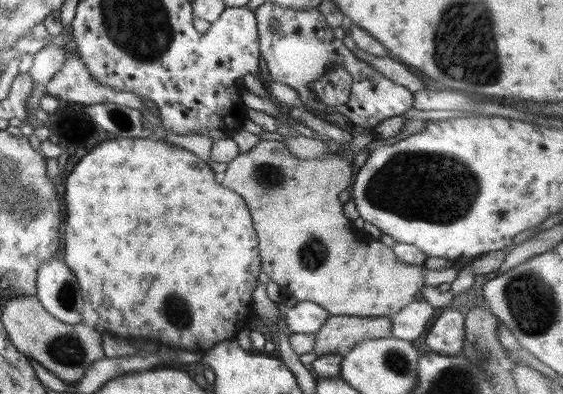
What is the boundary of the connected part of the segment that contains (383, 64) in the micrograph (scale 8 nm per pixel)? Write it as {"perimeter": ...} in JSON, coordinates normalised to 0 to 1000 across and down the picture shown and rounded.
{"perimeter":[[[634,117],[631,119],[629,137],[634,150],[654,160],[659,170],[673,180],[673,185],[686,193],[687,201],[694,201],[694,206],[723,221],[730,236],[755,226],[755,216],[748,216],[748,201],[741,195],[741,183],[694,147],[691,140],[670,145],[645,129],[645,124]]]}

